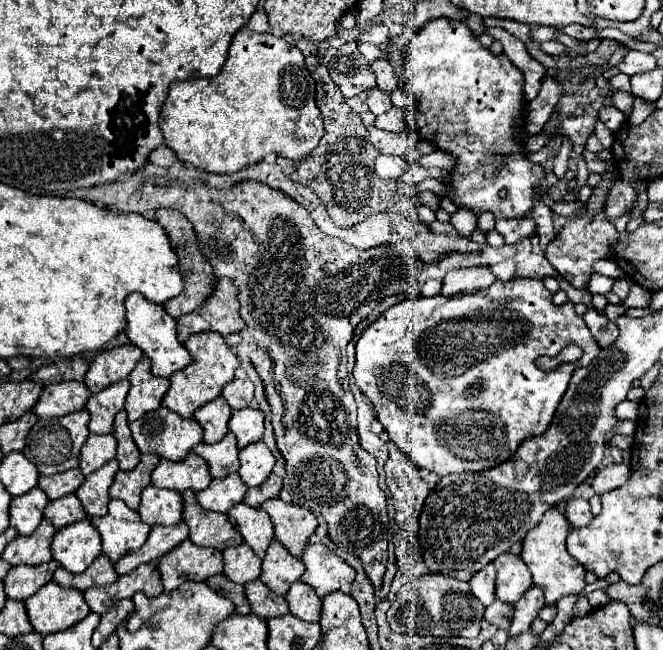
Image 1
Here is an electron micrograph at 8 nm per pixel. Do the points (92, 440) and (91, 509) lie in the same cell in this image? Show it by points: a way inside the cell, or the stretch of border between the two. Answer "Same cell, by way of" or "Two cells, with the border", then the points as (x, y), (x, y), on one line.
Two cells, with the border (85, 476), (94, 473), (95, 471), (97, 471), (97, 469), (100, 469), (105, 463), (108, 463), (109, 461), (115, 459)

